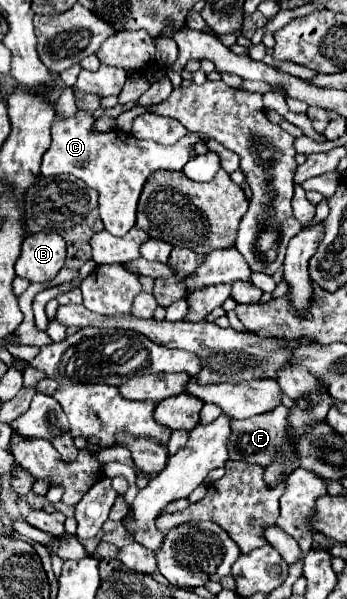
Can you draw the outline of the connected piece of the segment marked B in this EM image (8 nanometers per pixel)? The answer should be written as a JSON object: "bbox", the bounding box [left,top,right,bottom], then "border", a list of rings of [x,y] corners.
{"bbox":[16,234,66,284],"border":[[[32,234],[22,242],[16,274],[30,282],[48,284],[56,278],[66,260],[66,242],[58,234]]]}

